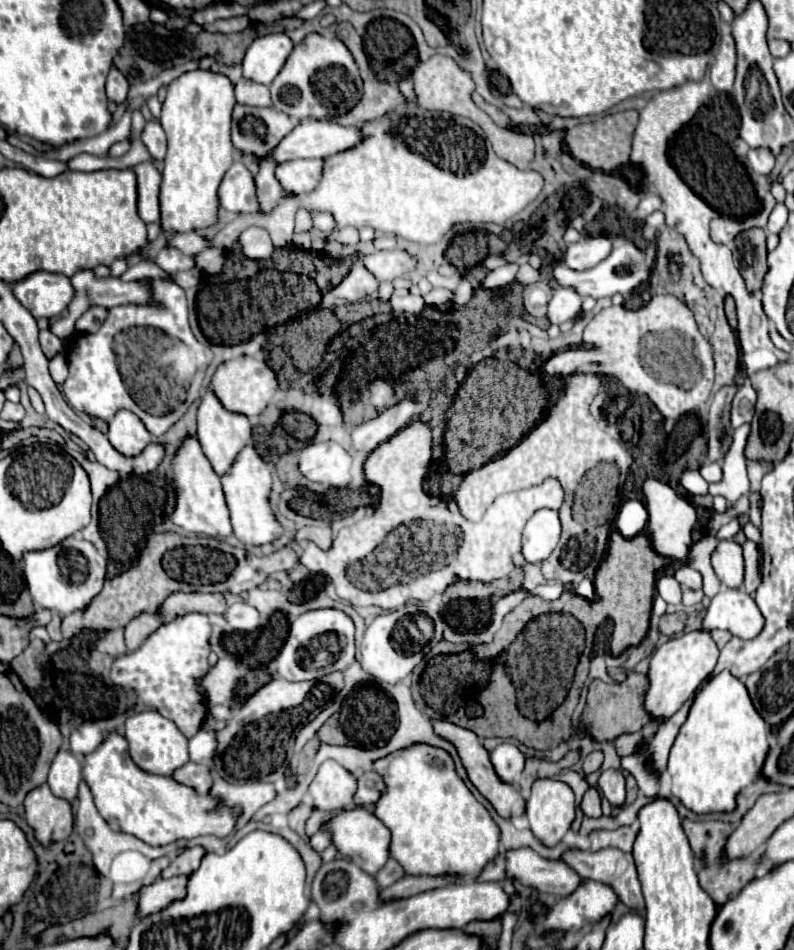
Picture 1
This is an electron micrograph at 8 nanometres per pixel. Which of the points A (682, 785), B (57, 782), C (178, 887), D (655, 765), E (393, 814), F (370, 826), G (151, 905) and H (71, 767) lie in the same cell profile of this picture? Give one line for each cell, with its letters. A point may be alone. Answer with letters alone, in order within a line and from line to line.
A
B H
C G
D
E
F

